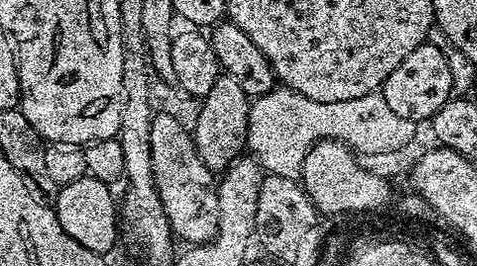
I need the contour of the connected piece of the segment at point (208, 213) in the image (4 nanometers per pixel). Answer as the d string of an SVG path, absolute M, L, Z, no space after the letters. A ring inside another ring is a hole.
M158 110L151 121L151 169L159 201L163 201L163 213L167 213L174 232L180 238L182 235L189 245L212 241L219 225L218 180L214 172L203 165L190 128L186 124L184 127L169 111Z

